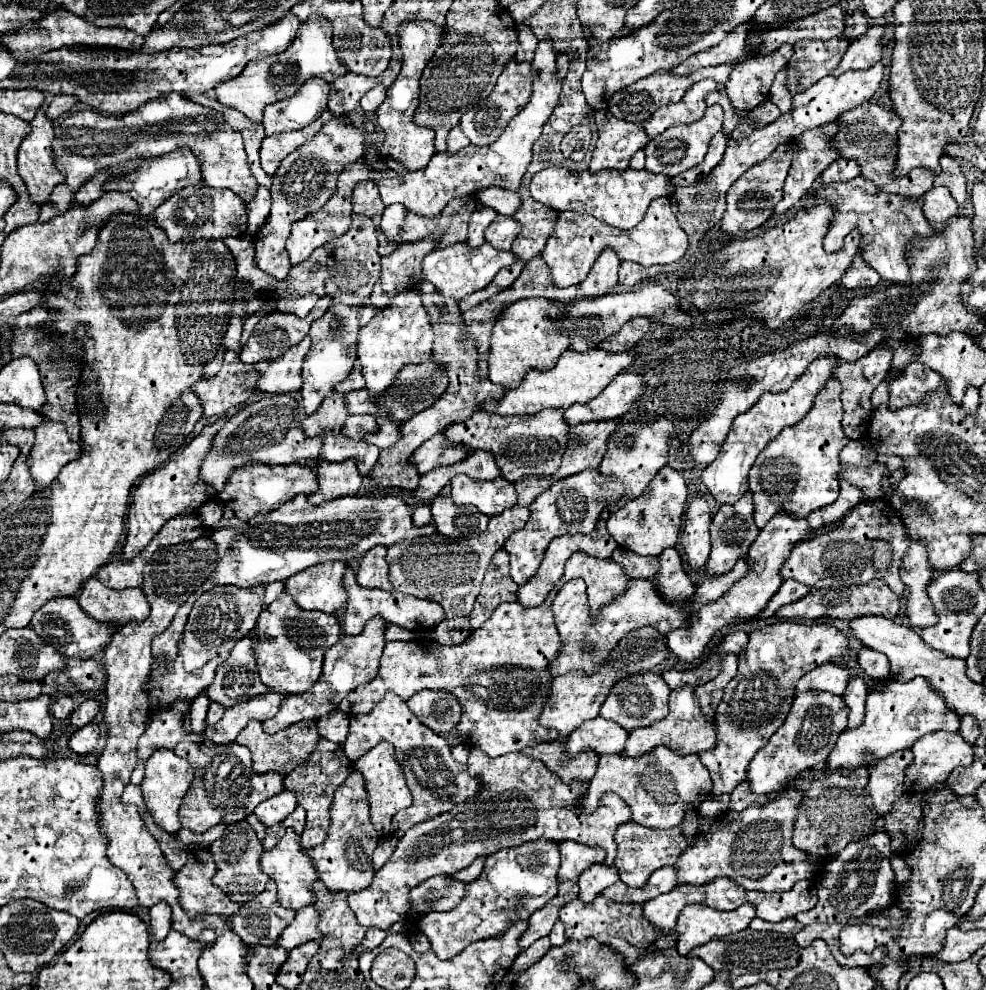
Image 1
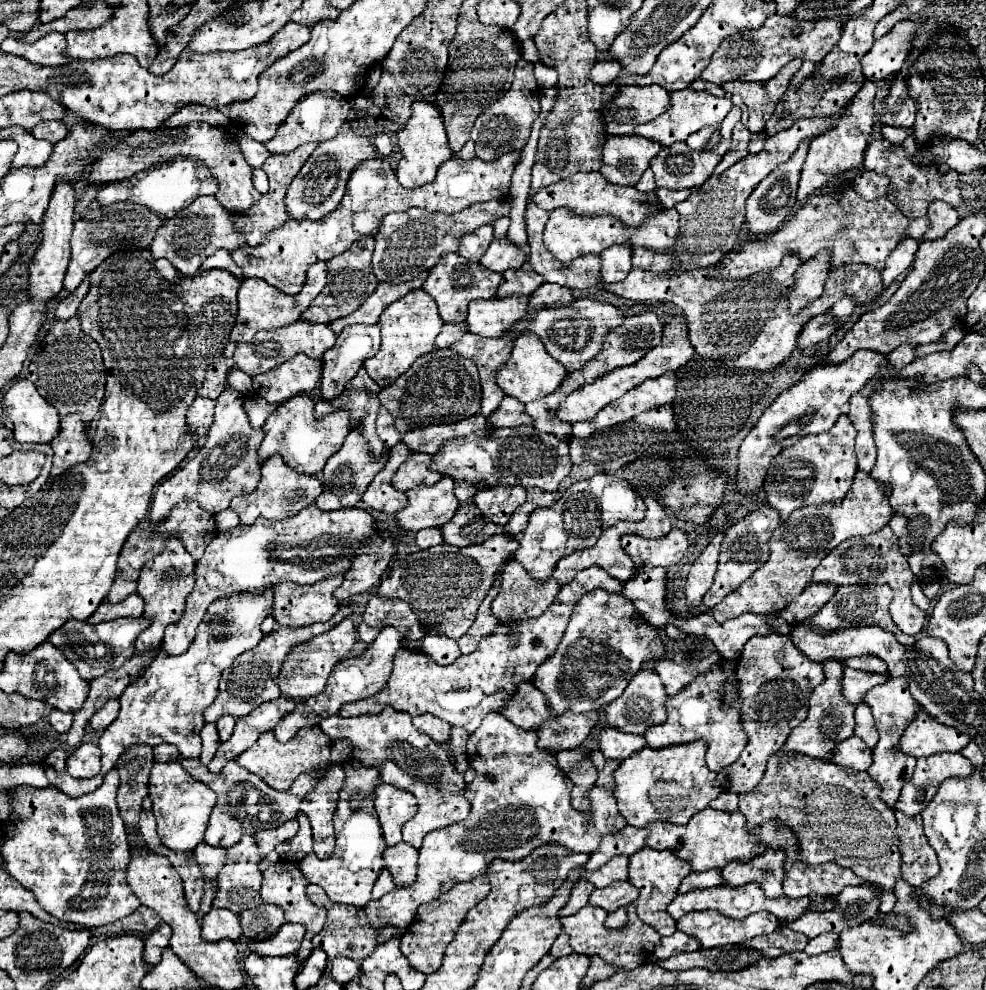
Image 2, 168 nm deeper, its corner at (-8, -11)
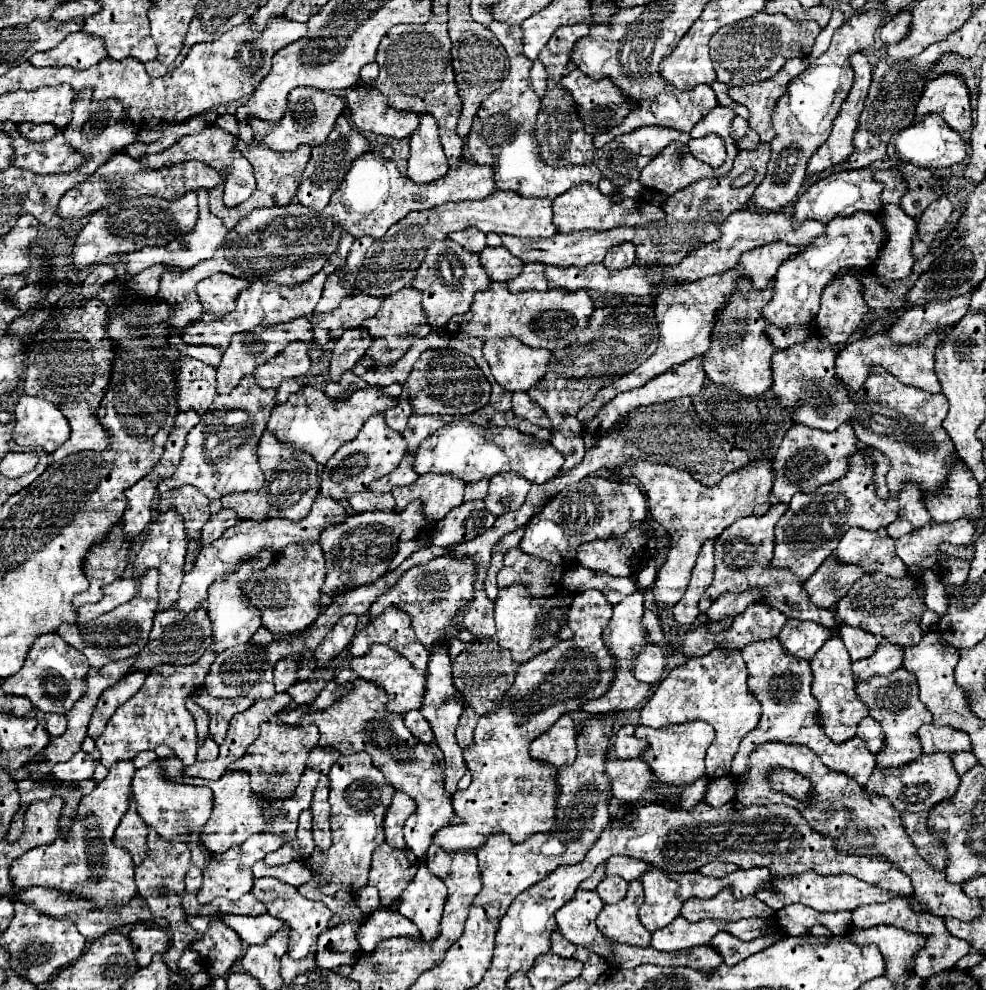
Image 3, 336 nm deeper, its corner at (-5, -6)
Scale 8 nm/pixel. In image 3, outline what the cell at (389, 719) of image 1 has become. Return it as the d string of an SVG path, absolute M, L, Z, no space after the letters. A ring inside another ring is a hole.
M352 669L338 671L334 675L334 681L336 681L336 685L352 685L352 689L348 693L344 693L336 703L332 703L332 707L328 707L324 711L310 711L310 705L312 705L312 701L310 701L306 705L294 707L288 713L286 711L280 711L278 713L278 721L280 723L286 723L286 725L316 725L318 731L320 731L320 747L332 747L332 749L340 751L342 755L360 753L360 751L368 753L372 757L374 767L378 767L396 789L408 793L418 803L418 809L408 817L408 821L404 825L404 839L406 839L408 847L414 851L414 855L418 859L424 859L426 857L426 851L428 851L428 847L432 843L434 833L440 827L446 827L448 821L454 817L450 797L444 793L444 771L442 771L442 765L436 761L430 745L424 745L424 743L420 743L418 739L412 737L412 733L404 727L402 715L396 715L396 713L386 711L388 695L386 695L384 689L376 687L376 683L372 683L372 681L366 681L366 679L358 677Z

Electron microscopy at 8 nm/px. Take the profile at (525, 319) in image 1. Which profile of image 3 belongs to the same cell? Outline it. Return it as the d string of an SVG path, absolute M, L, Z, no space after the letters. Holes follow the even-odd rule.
M512 337L484 341L482 353L496 381L508 391L534 387L544 377L550 359L548 349L532 349Z

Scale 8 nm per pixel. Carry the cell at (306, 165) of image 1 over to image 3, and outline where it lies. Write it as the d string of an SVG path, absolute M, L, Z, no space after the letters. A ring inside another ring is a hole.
M340 117L336 121L336 127L332 129L330 133L330 139L318 147L312 149L312 157L310 157L310 163L306 165L304 169L304 175L302 175L302 185L296 193L296 199L298 203L306 205L306 207L312 207L316 211L322 211L328 201L330 201L330 195L336 191L336 187L340 185L340 181L344 179L344 175L348 173L348 167L352 165L352 161L360 155L364 155L368 151L368 139L364 137L362 131L358 131L356 127L352 127L348 123L346 117ZM338 133L338 135L336 135ZM332 135L336 135L336 141L330 141Z

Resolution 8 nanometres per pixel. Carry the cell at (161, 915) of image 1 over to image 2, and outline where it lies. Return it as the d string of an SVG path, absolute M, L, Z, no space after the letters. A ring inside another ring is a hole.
M161 924L159 928L155 928L147 936L145 952L143 952L143 958L145 958L147 964L157 964L161 960L161 952L163 952L163 948L169 946L169 938L171 938L169 924Z

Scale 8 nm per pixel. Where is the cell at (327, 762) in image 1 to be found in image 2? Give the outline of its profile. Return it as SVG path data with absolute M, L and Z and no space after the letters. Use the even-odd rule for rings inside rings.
M333 764L327 770L327 774L317 782L317 788L311 790L301 802L301 812L307 814L313 828L313 852L319 858L331 856L335 848L333 812L337 808L343 780L345 780L343 766Z

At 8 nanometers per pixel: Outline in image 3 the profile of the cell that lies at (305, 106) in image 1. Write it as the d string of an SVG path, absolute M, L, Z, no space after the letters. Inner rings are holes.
M296 87L288 95L288 111L280 119L280 123L264 123L260 119L248 119L248 123L254 131L254 139L268 145L270 149L296 151L300 145L316 147L318 143L324 143L342 111L344 111L344 101L340 97L312 87Z

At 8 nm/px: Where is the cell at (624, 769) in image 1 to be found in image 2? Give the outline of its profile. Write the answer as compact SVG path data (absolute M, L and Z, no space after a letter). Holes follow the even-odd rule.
M695 740L695 742L667 746L659 750L651 750L649 746L645 746L639 754L629 756L627 760L621 760L619 768L613 772L613 780L615 780L617 802L621 804L621 812L627 818L627 822L637 828L645 828L649 822L655 822L655 820L671 822L671 824L687 824L695 812L705 810L709 802L723 792L717 780L717 774L711 772L705 764L705 750L707 750L707 742Z

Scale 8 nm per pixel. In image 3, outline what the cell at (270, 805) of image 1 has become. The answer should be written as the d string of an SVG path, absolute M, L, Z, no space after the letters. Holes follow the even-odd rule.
M264 833L264 835L250 835L246 839L246 843L240 847L240 865L242 867L252 867L256 861L264 859L268 853L276 851L282 845L282 835L272 835L272 833Z

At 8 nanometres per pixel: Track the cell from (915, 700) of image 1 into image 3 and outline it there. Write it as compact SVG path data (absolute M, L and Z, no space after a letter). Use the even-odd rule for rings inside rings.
M922 725L918 731L920 743L924 753L960 753L960 751L970 751L970 739L968 733L956 731L952 727L936 727L936 725Z

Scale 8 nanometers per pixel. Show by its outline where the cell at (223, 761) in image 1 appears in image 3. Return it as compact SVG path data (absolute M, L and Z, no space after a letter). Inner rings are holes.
M314 747L308 755L308 767L300 779L298 791L294 793L292 799L284 799L284 801L268 801L264 803L264 799L256 799L250 791L250 781L248 781L248 773L244 771L228 771L226 775L222 775L218 781L204 781L204 779L192 779L192 777L184 777L184 765L176 759L176 757L158 757L154 751L141 752L136 759L134 765L146 767L152 761L160 761L162 767L166 769L166 775L170 775L170 779L178 781L178 783L186 783L186 785L206 785L208 789L212 789L214 793L214 807L212 807L212 815L206 821L201 830L201 834L212 835L212 837L204 837L204 845L212 855L220 855L224 851L228 851L234 845L242 845L250 835L254 833L284 833L284 843L292 841L296 837L296 829L298 829L298 817L302 811L306 811L310 807L312 801L312 791L318 783L318 779L322 775L328 775L330 767L336 763L338 759L338 751L336 749L322 749L322 747Z

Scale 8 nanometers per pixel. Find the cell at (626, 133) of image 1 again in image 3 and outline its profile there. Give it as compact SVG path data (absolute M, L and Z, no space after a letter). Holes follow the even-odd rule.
M640 127L632 133L620 135L616 139L612 139L610 143L606 143L602 149L596 149L594 155L594 165L602 171L602 175L606 179L610 179L614 185L624 185L632 179L638 179L640 171L664 149L668 147L672 141L680 141L680 143L688 143L690 135L688 133L680 133L680 131L672 131L672 129L664 129L664 127Z

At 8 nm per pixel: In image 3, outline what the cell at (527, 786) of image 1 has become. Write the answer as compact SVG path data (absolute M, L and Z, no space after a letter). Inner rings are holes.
M588 589L582 591L574 597L568 619L570 627L574 629L574 639L570 641L560 641L556 647L550 651L544 651L536 655L536 659L530 659L528 663L520 665L516 671L516 679L512 687L504 693L504 699L500 701L500 707L496 711L484 713L478 719L476 731L474 731L474 747L464 749L464 759L466 765L472 773L472 783L466 791L456 791L452 797L452 807L454 813L464 819L464 823L454 825L454 827L442 827L436 831L434 841L444 847L446 851L458 851L458 849L478 849L486 837L492 831L502 831L510 835L512 841L520 843L526 837L534 833L550 833L556 825L554 813L556 813L556 799L558 799L558 783L556 783L556 769L544 763L536 763L530 753L530 741L534 741L538 735L542 735L560 715L578 711L586 701L602 697L616 673L614 669L614 657L610 655L608 647L602 641L602 631L608 625L612 615L612 605L604 599L600 591Z

